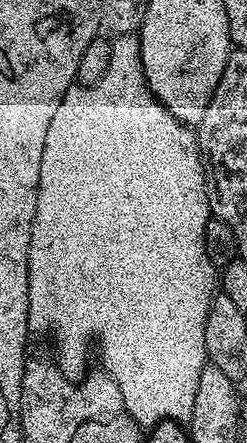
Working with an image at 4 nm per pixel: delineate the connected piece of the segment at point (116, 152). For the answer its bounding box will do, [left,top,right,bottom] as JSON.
[27,33,217,427]

